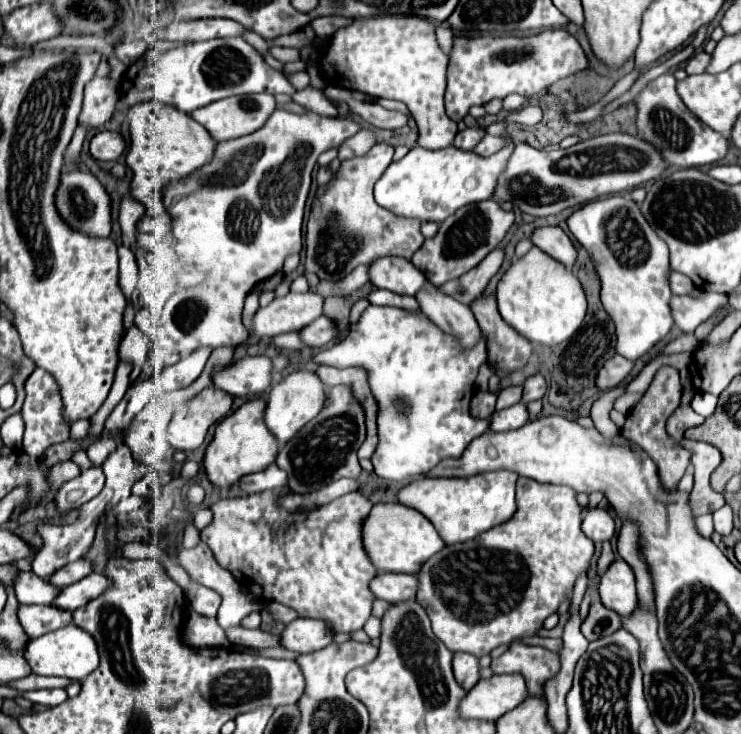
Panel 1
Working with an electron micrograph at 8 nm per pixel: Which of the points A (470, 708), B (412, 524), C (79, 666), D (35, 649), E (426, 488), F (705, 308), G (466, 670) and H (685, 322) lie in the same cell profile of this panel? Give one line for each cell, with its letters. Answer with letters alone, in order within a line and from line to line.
A
B
C D
E
F H
G

